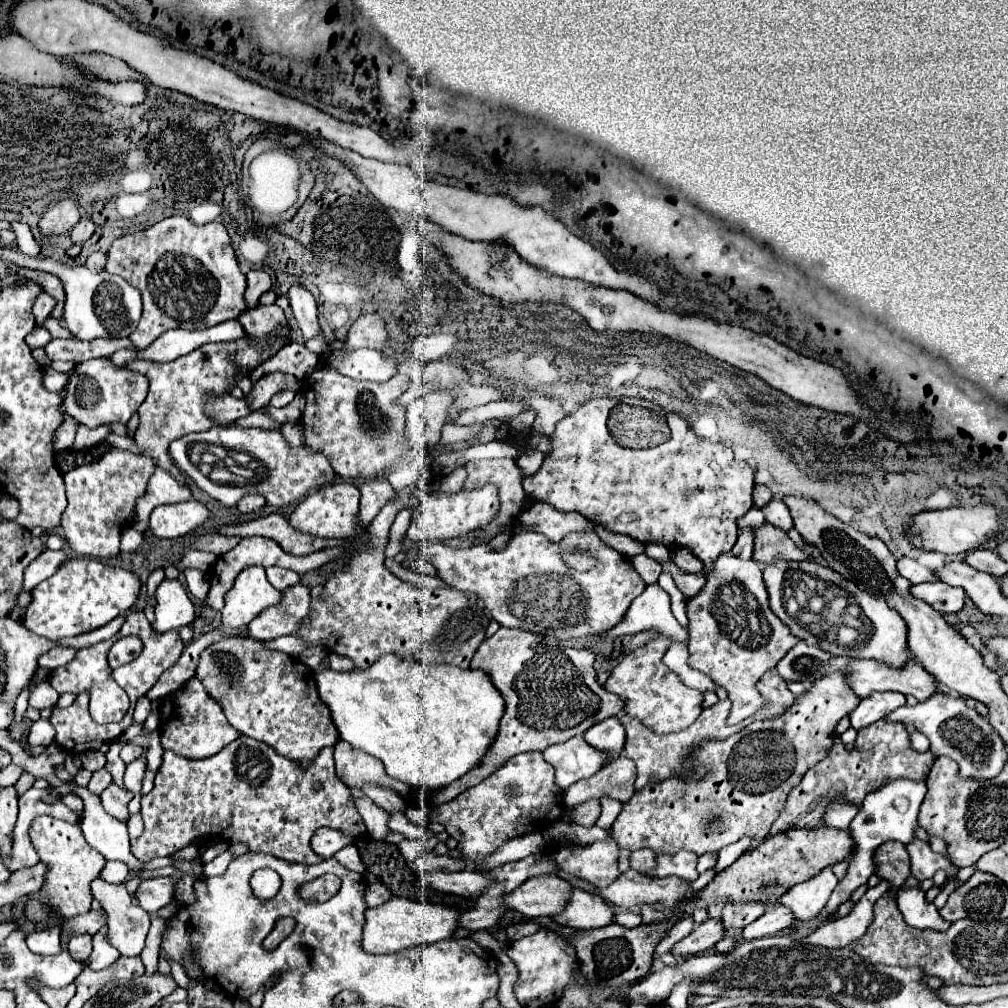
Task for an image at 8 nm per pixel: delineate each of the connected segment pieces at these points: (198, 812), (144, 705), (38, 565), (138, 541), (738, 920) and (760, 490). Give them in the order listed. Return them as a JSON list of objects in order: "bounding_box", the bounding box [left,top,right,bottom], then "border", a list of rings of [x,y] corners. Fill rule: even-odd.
[{"bounding_box":[131,736,368,864],"border":[[[239,736],[233,744],[225,746],[225,750],[205,760],[185,760],[171,754],[171,750],[165,752],[163,764],[155,776],[155,788],[141,798],[141,814],[145,820],[145,830],[137,840],[131,840],[131,854],[141,862],[149,862],[157,856],[169,856],[185,848],[197,836],[221,834],[227,842],[249,844],[251,852],[273,854],[287,862],[318,864],[323,858],[311,854],[311,838],[315,830],[323,826],[343,830],[353,837],[353,841],[363,834],[368,836],[361,814],[353,806],[351,790],[335,774],[333,748],[321,750],[317,762],[309,770],[301,770],[297,762],[281,758],[271,746],[265,746],[249,736]]]},{"bounding_box":[133,696,151,724],"border":[[[141,696],[137,700],[137,706],[135,706],[135,716],[133,716],[135,724],[143,724],[149,714],[151,714],[151,702],[149,702],[147,696]]]},{"bounding_box":[23,549,69,592],"border":[[[45,549],[25,568],[23,592],[33,590],[33,586],[37,586],[41,580],[46,580],[49,576],[52,576],[67,559],[69,557],[62,550]]]},{"bounding_box":[121,528,143,554],"border":[[[129,528],[125,534],[121,534],[121,552],[129,554],[129,552],[135,552],[139,550],[143,544],[143,534],[135,528]]]},{"bounding_box":[721,902,765,930],"border":[[[731,902],[725,904],[721,920],[725,920],[725,930],[735,930],[755,922],[763,912],[765,912],[763,902]]]},{"bounding_box":[753,484,773,508],"border":[[[755,484],[755,490],[753,490],[753,508],[761,508],[765,506],[769,500],[771,500],[773,492],[767,484]]]}]

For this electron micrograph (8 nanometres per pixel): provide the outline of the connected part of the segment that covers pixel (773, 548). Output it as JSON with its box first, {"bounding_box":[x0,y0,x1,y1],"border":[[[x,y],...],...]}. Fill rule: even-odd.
{"bounding_box":[753,524,811,562],"border":[[[769,524],[755,528],[755,550],[753,560],[771,562],[775,558],[783,560],[809,560],[811,556],[801,550],[783,530],[773,528]]]}

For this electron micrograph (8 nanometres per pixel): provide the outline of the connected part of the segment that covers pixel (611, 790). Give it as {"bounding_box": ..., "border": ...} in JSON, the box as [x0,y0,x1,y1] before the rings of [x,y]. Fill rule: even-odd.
{"bounding_box":[565,756,637,808],"border":[[[619,756],[613,762],[609,762],[609,766],[603,766],[595,776],[579,780],[573,786],[569,786],[565,790],[565,804],[573,808],[583,800],[601,798],[605,794],[619,802],[627,802],[635,794],[633,790],[635,778],[637,770],[633,762],[629,762],[629,758],[625,756]]]}

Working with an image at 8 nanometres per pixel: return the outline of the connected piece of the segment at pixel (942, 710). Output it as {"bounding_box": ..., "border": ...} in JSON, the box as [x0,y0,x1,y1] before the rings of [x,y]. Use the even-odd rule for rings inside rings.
{"bounding_box":[885,694,1007,778],"border":[[[937,694],[917,706],[901,706],[885,716],[887,722],[907,722],[913,724],[931,742],[931,752],[935,756],[949,756],[957,760],[963,776],[991,778],[1007,762],[1007,750],[1001,736],[993,730],[987,718],[979,716],[965,700],[949,698],[947,694]]]}

